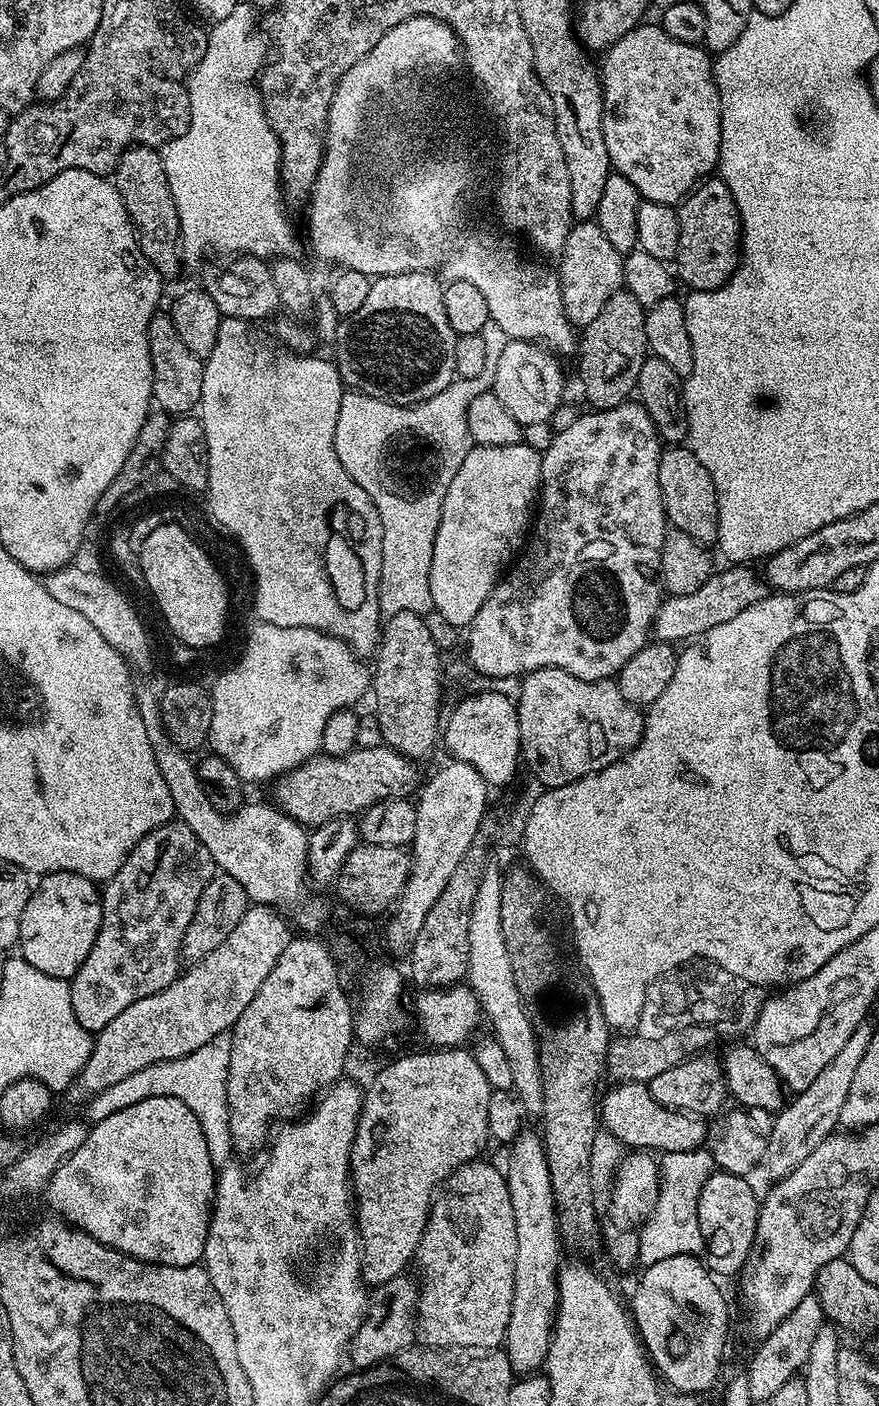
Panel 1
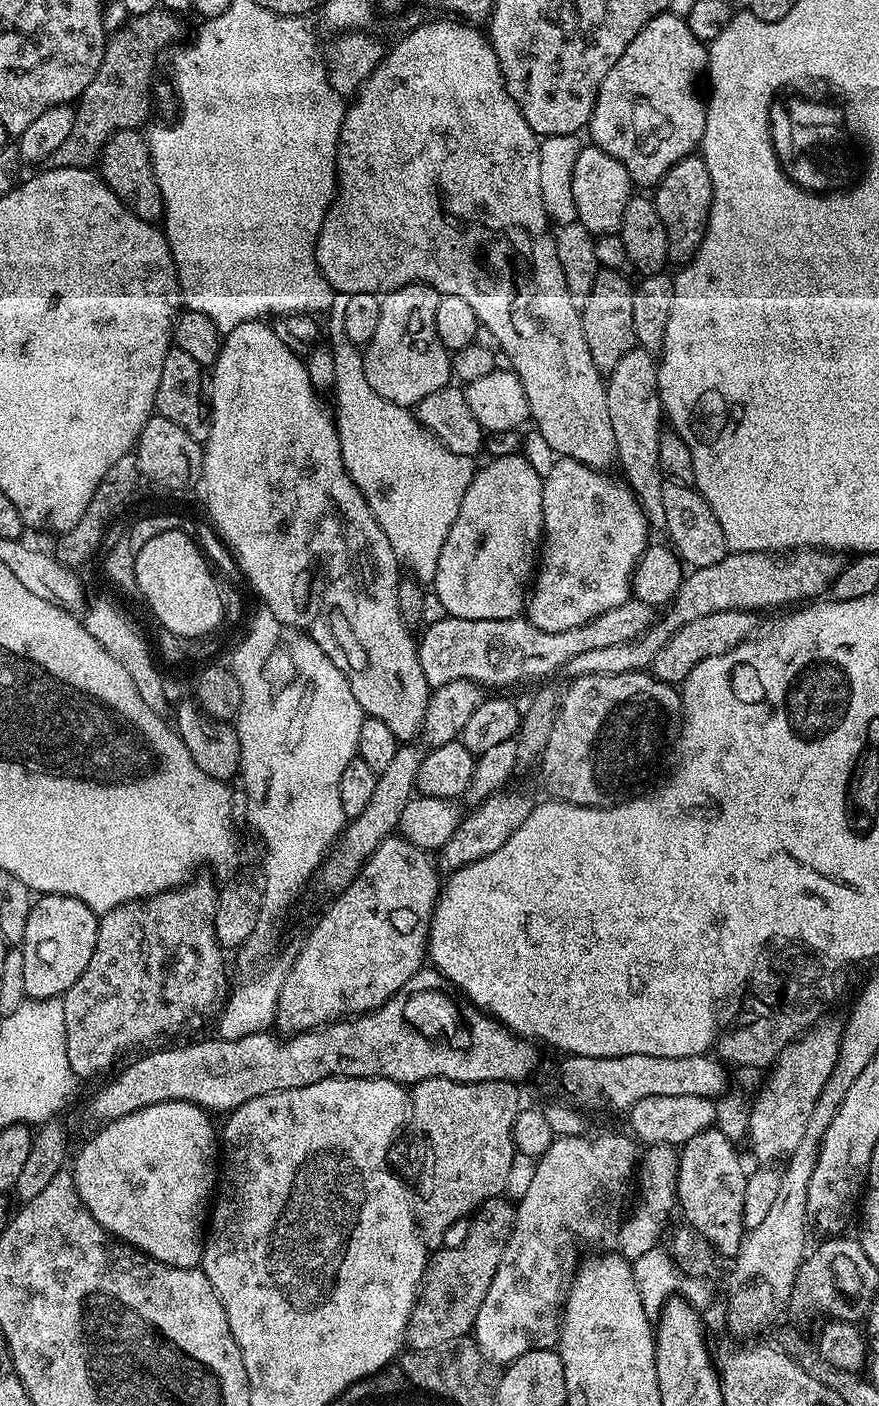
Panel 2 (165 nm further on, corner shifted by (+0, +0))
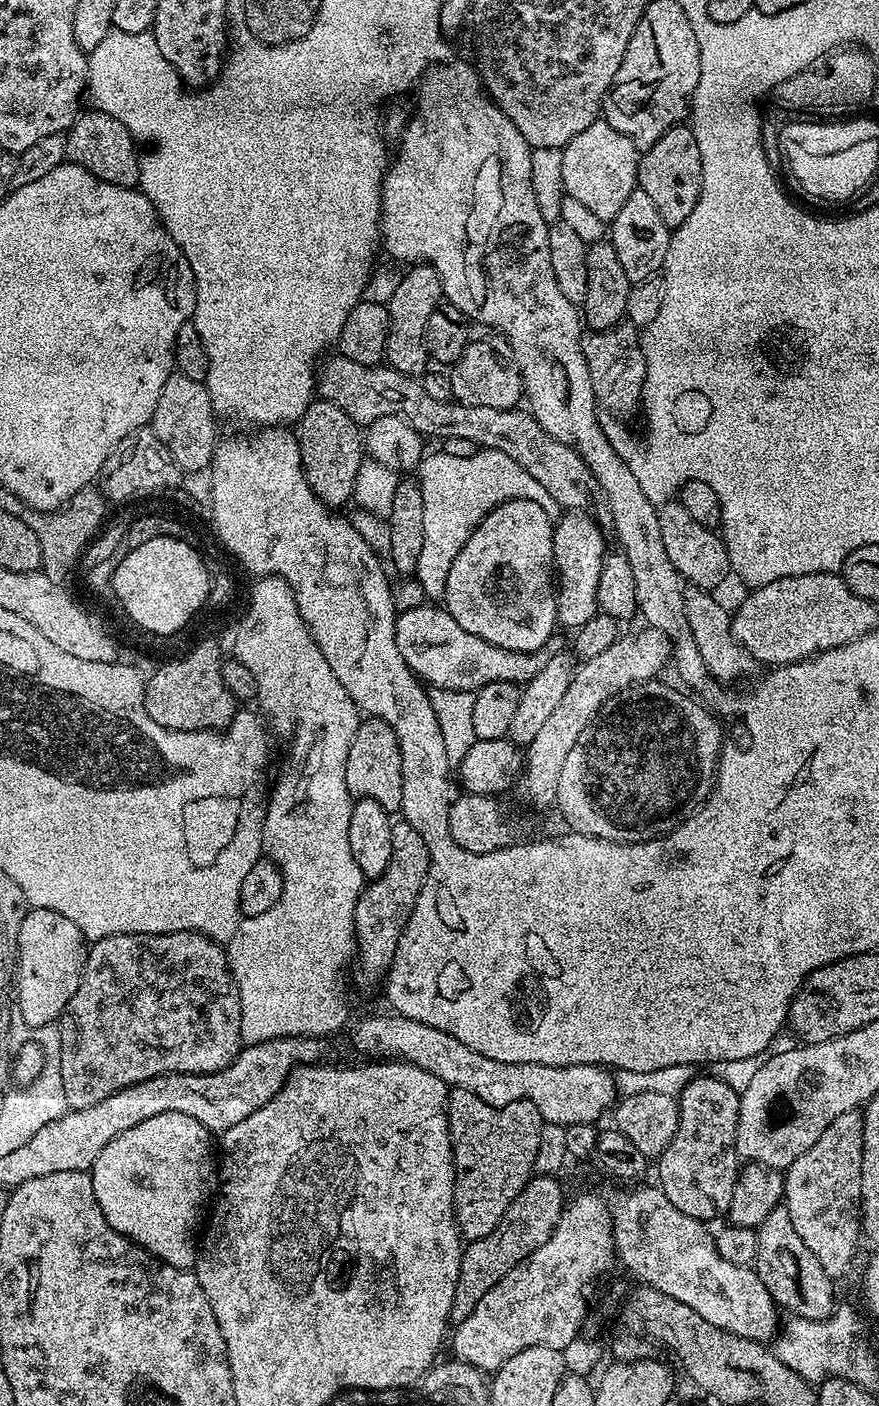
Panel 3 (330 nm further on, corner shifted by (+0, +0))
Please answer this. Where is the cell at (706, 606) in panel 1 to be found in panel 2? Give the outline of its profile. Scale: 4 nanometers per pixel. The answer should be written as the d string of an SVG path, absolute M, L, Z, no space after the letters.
M629 598L626 602L622 602L622 606L614 606L614 610L606 610L606 614L602 614L598 618L594 618L590 622L586 622L582 626L576 626L574 630L564 630L562 632L547 632L546 630L538 630L538 626L534 626L528 619L526 618L517 618L514 620L471 620L470 618L458 618L457 616L450 616L450 615L444 615L441 620L438 622L434 622L433 624L427 625L423 630L425 631L424 633L421 634L421 636L418 636L418 651L420 654L420 665L422 666L422 674L426 674L426 682L428 683L429 689L437 688L438 686L446 686L448 682L458 682L459 680L469 680L470 682L474 682L475 684L483 686L485 689L491 690L491 688L496 688L492 690L504 690L500 688L504 688L507 686L507 684L516 684L519 682L519 680L540 680L543 681L545 678L543 676L548 676L551 674L551 672L557 672L559 673L561 669L563 669L564 664L566 662L570 662L570 658L574 658L577 656L577 654L586 654L586 650L599 650L601 646L614 646L615 644L628 644L631 640L636 639L636 637L642 635L650 625L654 623L654 615L652 616L652 612L654 612L653 605L650 604L643 604L640 600L637 600L635 598Z

